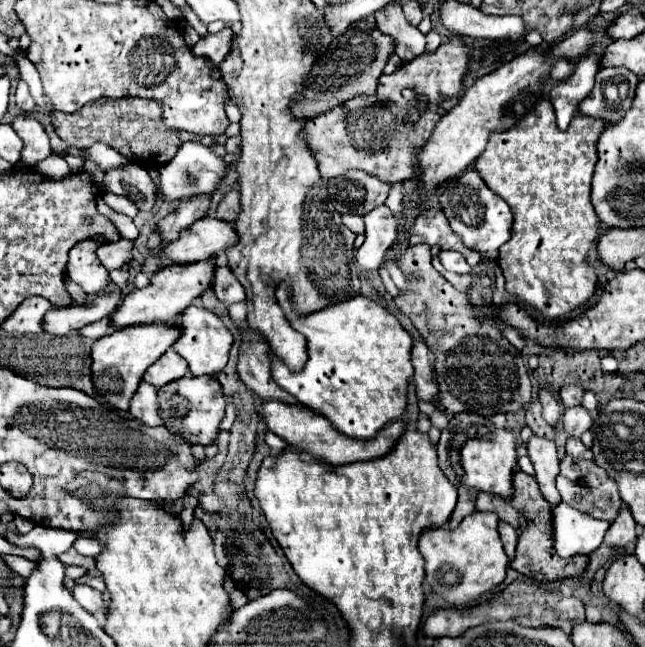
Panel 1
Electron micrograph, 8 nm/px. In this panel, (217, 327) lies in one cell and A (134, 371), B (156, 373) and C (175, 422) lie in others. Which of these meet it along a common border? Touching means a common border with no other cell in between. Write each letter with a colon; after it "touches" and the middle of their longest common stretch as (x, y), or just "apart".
A: touches (180, 332)
B: touches (183, 359)
C: touches (202, 375)

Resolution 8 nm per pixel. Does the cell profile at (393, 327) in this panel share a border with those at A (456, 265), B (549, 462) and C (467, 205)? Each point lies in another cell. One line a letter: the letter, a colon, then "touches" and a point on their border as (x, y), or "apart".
A: apart
B: apart
C: apart

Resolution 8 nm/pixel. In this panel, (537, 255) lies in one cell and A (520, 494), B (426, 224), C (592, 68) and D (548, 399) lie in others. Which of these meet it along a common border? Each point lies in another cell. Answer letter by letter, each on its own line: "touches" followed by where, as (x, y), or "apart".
A: apart
B: apart
C: touches (556, 117)
D: apart

